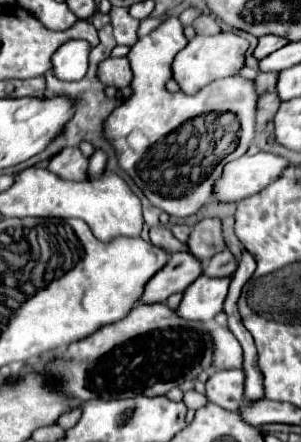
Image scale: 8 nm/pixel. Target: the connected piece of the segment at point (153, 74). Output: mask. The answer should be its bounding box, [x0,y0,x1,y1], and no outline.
[105,17,257,217]

